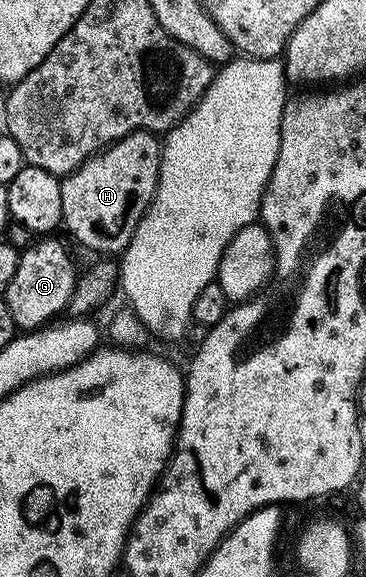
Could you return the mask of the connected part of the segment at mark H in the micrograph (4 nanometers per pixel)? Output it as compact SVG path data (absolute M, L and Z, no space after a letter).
M135 131L63 176L63 230L68 230L82 246L97 251L97 256L116 257L124 252L156 192L161 150L161 140L153 132Z

